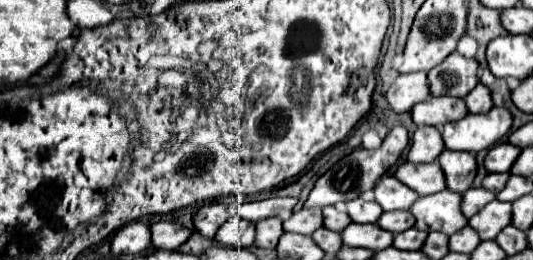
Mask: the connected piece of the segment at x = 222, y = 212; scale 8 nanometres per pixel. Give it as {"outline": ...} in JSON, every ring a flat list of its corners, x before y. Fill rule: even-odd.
{"outline":[[211,203,211,205,203,205,195,217,193,217,193,225,195,231,201,233,207,239,213,239,217,229,221,227,221,223,225,223,225,219,229,219,233,215,233,211,223,205,223,203]]}

